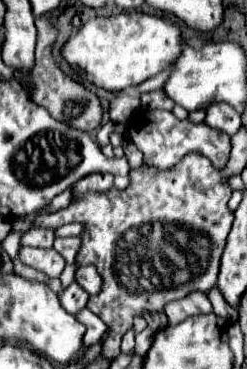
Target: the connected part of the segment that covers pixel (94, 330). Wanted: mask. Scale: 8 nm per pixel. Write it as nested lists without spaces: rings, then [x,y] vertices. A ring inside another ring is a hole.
[[[88,308],[82,310],[82,314],[76,314],[76,320],[86,326],[86,334],[84,334],[86,346],[98,344],[102,340],[102,336],[106,334],[106,324],[96,314],[92,314]]]

